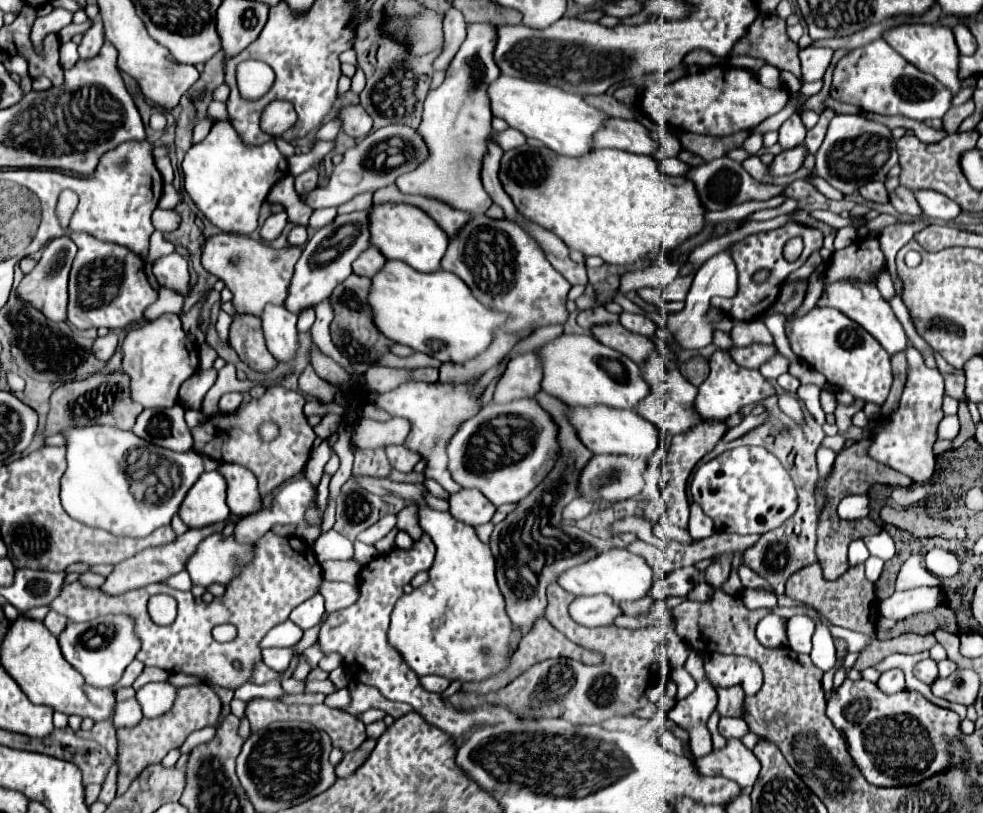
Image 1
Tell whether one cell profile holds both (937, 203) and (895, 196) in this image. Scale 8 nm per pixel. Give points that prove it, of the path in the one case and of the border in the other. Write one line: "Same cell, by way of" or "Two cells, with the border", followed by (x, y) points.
Two cells, with the border (913, 191), (913, 194), (917, 199), (917, 204), (920, 204), (922, 210), (922, 217)

